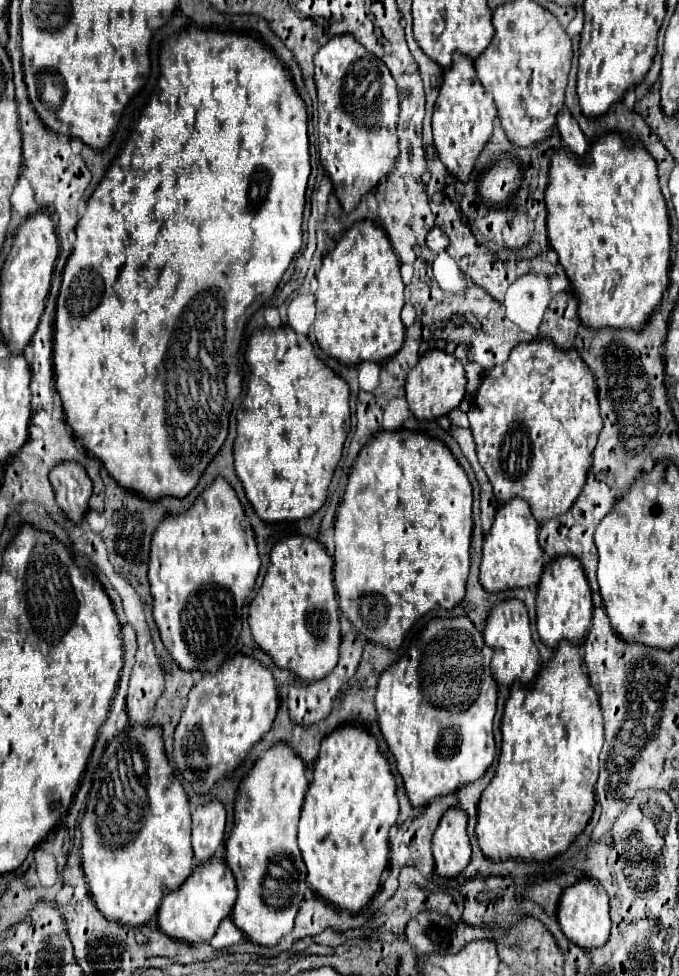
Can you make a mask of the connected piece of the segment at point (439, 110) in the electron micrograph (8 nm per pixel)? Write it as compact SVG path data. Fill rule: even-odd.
M455 54L455 62L451 62L451 70L443 72L443 84L439 88L439 96L435 102L433 140L441 162L461 182L467 182L479 152L491 138L495 118L497 118L495 102L487 94L487 90L483 90L483 84L477 80L471 58L463 58L463 54Z

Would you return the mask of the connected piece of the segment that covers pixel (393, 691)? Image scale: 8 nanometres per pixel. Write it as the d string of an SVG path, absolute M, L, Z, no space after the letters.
M457 616L457 618L435 618L425 630L423 634L417 638L417 642L407 650L407 654L391 664L389 668L385 668L379 676L379 686L377 686L377 694L375 694L375 708L379 714L379 728L381 734L389 746L389 750L393 752L395 760L397 760L397 770L403 776L405 782L405 790L409 796L409 802L413 806L427 806L431 800L435 800L441 794L449 794L449 792L457 792L457 788L475 782L477 778L481 778L485 774L485 770L491 766L493 758L495 758L495 740L493 740L493 718L495 718L495 710L497 710L497 682L493 678L491 672L491 658L493 658L493 650L485 646L483 642L483 634L475 628L475 624L465 618L465 616Z

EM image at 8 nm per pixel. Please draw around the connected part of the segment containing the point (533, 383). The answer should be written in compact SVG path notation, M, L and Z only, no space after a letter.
M535 338L517 344L505 364L495 366L485 374L467 416L477 444L479 462L501 504L521 496L531 506L537 522L571 508L585 484L587 470L591 468L591 452L603 428L595 378L577 350L561 350L549 338Z

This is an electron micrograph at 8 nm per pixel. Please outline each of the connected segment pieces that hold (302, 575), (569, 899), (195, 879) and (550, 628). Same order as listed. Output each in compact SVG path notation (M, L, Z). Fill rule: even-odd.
M291 536L273 546L267 576L249 604L247 622L259 648L299 680L315 682L335 668L341 642L339 602L333 588L333 558L319 540Z
M581 878L573 886L567 886L559 898L559 908L557 908L557 922L563 930L563 934L577 946L581 948L599 948L605 944L609 938L611 930L611 920L609 920L609 896L595 882L595 878Z
M217 854L215 858L211 858L211 862L207 862L207 866L195 866L193 874L177 890L169 890L163 896L157 912L157 924L171 938L185 940L191 944L207 942L215 934L219 922L231 916L235 898L237 890L233 872L225 864L225 860Z
M571 554L559 556L547 564L537 584L537 632L541 642L549 648L555 648L561 640L569 640L573 644L583 642L591 624L591 612L591 588L583 566L577 564Z

